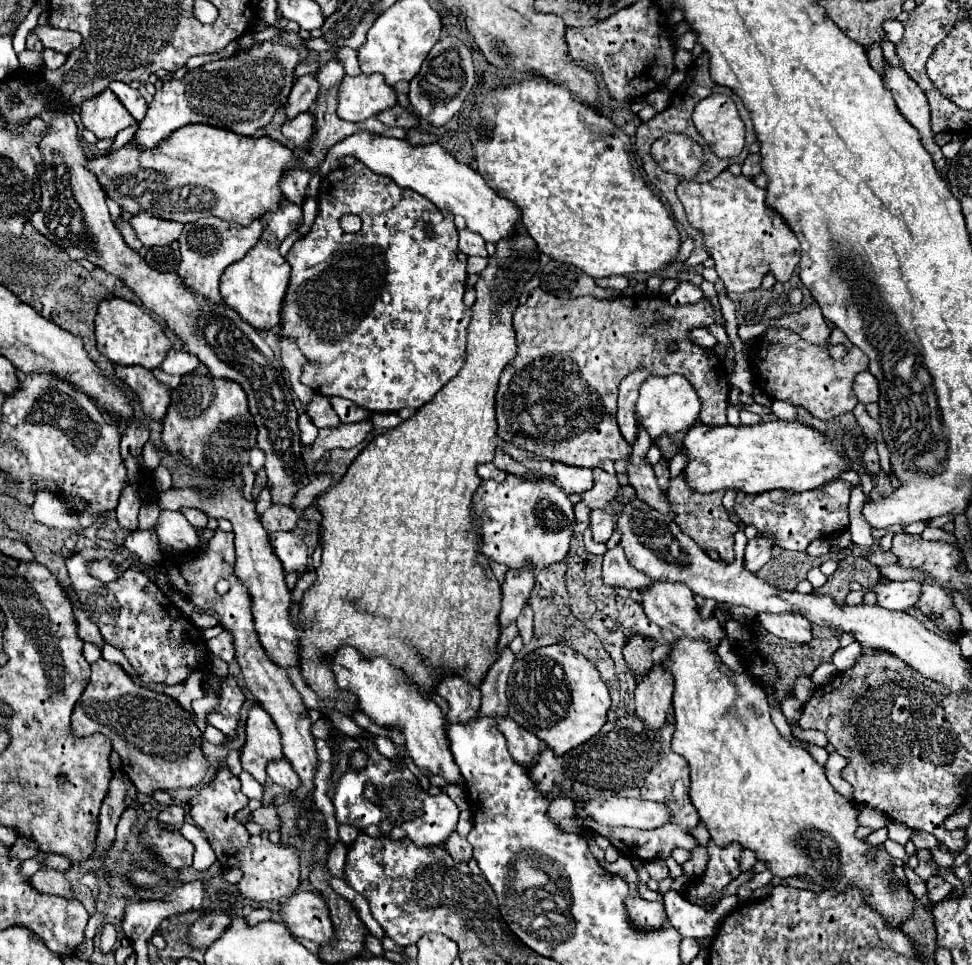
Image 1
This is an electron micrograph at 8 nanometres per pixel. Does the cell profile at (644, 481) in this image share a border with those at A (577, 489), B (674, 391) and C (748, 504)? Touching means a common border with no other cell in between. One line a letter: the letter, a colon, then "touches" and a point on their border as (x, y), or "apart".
A: apart
B: touches (646, 433)
C: apart

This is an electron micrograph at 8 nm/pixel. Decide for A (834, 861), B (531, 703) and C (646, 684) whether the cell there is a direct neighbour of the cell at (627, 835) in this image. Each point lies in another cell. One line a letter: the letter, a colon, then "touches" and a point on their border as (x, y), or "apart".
A: touches (687, 766)
B: touches (552, 751)
C: touches (647, 726)

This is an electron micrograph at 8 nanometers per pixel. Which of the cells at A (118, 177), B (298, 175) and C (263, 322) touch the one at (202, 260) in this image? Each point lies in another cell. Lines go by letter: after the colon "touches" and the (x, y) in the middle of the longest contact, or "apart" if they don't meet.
A: touches (222, 219)
B: apart
C: touches (239, 259)

